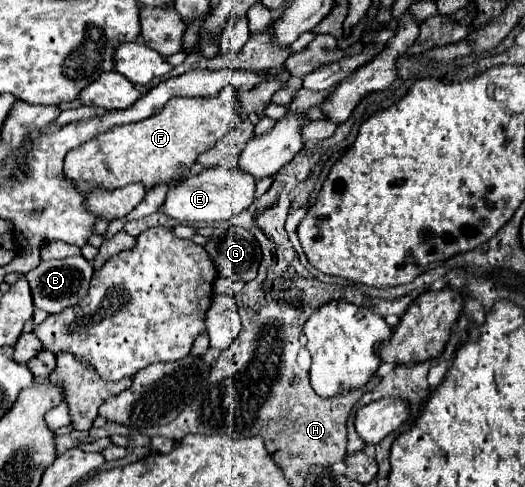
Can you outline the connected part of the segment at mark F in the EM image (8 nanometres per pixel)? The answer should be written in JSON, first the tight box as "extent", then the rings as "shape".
{"extent":[64,88,240,190],"shape":[[[226,88],[224,92],[218,92],[214,98],[174,98],[170,100],[162,112],[142,120],[142,122],[132,122],[124,126],[114,126],[88,142],[72,148],[66,158],[64,158],[64,176],[74,182],[74,186],[88,184],[90,188],[100,188],[100,190],[116,190],[126,184],[140,182],[144,184],[146,190],[152,190],[154,186],[160,184],[178,184],[190,176],[190,168],[194,166],[196,158],[214,148],[218,140],[222,140],[228,130],[236,128],[240,124],[238,116],[238,92],[234,88]]]}

